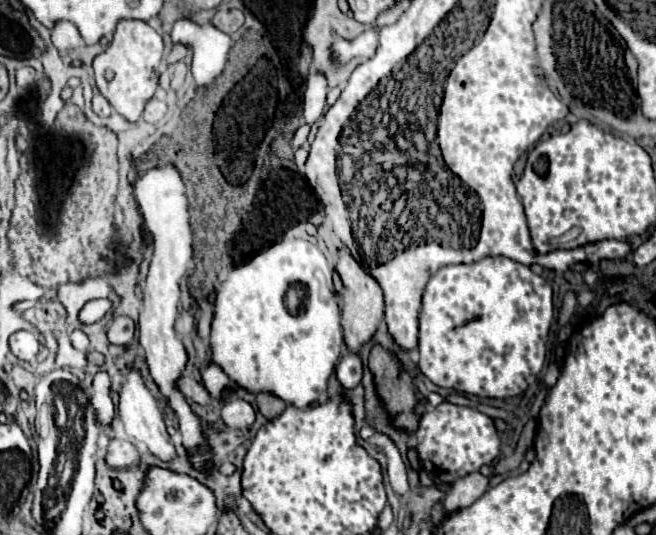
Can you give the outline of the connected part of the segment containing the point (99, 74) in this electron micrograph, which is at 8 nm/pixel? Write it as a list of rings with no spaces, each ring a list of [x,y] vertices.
[[[122,20],[116,28],[110,48],[94,60],[96,86],[100,94],[106,96],[110,106],[130,124],[136,124],[142,118],[144,106],[158,88],[162,52],[164,52],[162,36],[154,28],[150,28],[142,20]]]

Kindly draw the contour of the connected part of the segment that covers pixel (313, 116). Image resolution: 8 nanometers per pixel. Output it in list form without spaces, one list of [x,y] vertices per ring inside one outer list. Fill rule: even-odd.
[[[310,74],[306,92],[304,92],[304,124],[312,126],[318,122],[318,118],[324,114],[326,106],[326,78],[322,74]]]

